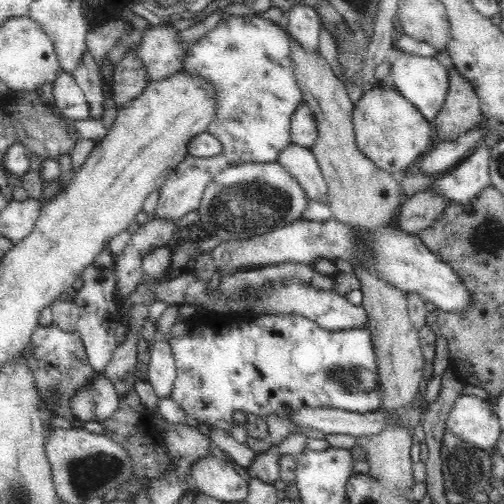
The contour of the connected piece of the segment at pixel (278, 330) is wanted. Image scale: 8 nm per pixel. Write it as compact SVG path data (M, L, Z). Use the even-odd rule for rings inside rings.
M204 313L197 314L194 320L189 321L188 325L190 332L187 332L186 335L168 338L177 368L177 375L172 385L170 397L185 410L186 415L193 416L198 422L203 422L208 429L219 428L219 430L229 432L235 424L234 419L232 419L235 410L242 410L246 414L256 414L265 420L272 413L289 418L291 412L300 407L332 407L333 409L349 410L353 413L367 413L375 411L380 406L382 392L379 391L375 346L372 342L372 333L368 328L360 326L360 328L344 330L326 330L320 327L318 323L314 323L314 321L310 321L302 315L293 314L251 316L247 314L209 315Z

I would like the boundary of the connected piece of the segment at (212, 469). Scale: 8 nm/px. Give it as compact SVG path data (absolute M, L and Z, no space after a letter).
M214 456L201 459L191 469L195 489L226 503L238 503L247 499L249 483L241 478L230 462Z

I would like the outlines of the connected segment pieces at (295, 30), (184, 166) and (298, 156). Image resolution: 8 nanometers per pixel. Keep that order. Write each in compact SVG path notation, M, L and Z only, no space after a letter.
M300 4L286 12L289 26L286 33L290 34L304 49L318 51L321 19L314 7Z
M224 154L212 156L210 158L195 157L188 155L184 160L172 170L166 177L164 184L159 188L159 198L155 208L155 216L159 218L169 218L170 220L180 220L188 212L196 210L200 204L205 186L210 184L216 173L223 171L232 164Z
M291 142L279 152L277 161L301 184L310 199L328 201L326 181L311 149Z

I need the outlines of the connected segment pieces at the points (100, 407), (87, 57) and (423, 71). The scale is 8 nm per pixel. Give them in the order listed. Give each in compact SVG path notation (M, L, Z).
M96 372L94 380L80 388L72 398L72 419L81 422L100 421L111 416L119 405L119 394L103 372Z
M89 52L84 54L84 58L80 60L80 64L71 74L85 95L91 118L94 120L101 119L105 100L102 91L103 80L99 66L94 62Z
M400 50L398 58L391 63L390 77L398 93L416 107L427 121L432 121L448 96L450 80L447 70L435 56L418 56Z

